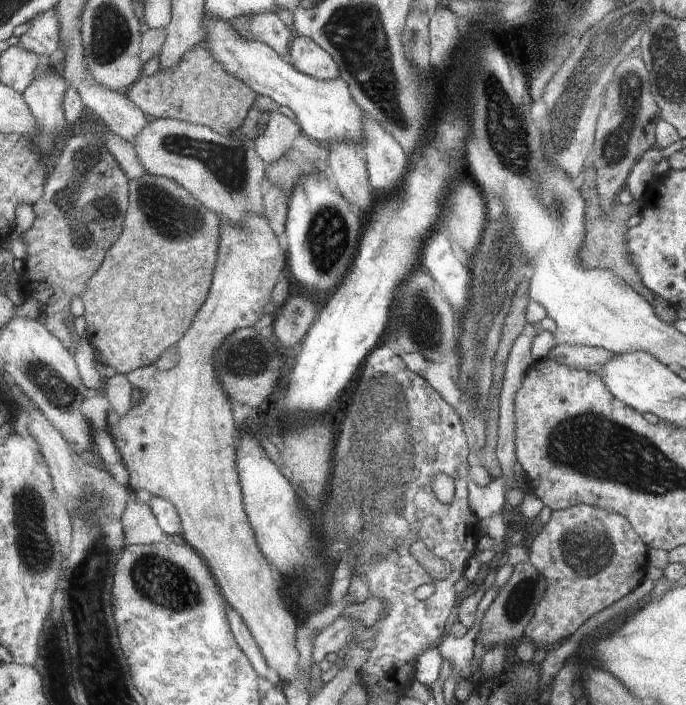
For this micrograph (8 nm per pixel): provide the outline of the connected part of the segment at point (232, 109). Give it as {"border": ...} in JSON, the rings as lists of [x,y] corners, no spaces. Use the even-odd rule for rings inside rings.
{"border":[[[194,46],[181,56],[178,64],[167,69],[161,69],[151,76],[142,75],[142,78],[125,93],[141,108],[149,118],[173,118],[187,123],[204,125],[214,132],[228,135],[243,124],[247,116],[252,115],[252,106],[257,99],[257,93],[244,84],[238,77],[232,76],[204,47]]]}

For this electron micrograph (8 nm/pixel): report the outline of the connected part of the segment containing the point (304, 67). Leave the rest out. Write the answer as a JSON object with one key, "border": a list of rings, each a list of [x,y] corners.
{"border":[[[294,35],[290,43],[288,61],[301,73],[317,79],[331,81],[338,79],[340,75],[337,61],[307,36]]]}

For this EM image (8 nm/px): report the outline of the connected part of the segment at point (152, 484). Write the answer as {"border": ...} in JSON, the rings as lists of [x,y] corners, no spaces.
{"border":[[[248,213],[241,225],[222,222],[221,227],[222,248],[218,248],[218,272],[213,274],[214,288],[209,290],[210,300],[206,300],[206,308],[198,312],[198,320],[193,320],[194,328],[189,327],[177,343],[178,364],[166,370],[149,364],[125,374],[133,387],[137,386],[144,392],[144,398],[142,403],[132,405],[128,413],[120,417],[118,424],[110,429],[110,436],[129,471],[128,486],[134,492],[144,488],[150,494],[167,498],[175,504],[182,521],[181,534],[213,569],[226,600],[248,627],[267,665],[278,672],[282,685],[291,685],[298,680],[298,648],[294,632],[299,624],[284,608],[274,576],[270,576],[270,566],[256,546],[256,538],[242,504],[243,492],[237,476],[234,442],[236,426],[230,412],[230,398],[219,381],[214,364],[221,345],[233,333],[254,326],[263,317],[262,310],[270,302],[270,296],[273,296],[272,288],[276,288],[278,276],[286,266],[286,258],[264,215]]]}

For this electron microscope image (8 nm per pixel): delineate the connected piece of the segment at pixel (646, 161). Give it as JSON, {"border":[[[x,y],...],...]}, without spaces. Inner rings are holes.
{"border":[[[654,144],[650,147],[632,167],[624,188],[630,191],[634,201],[642,201],[642,192],[646,184],[652,180],[652,168],[664,158],[662,149]]]}

